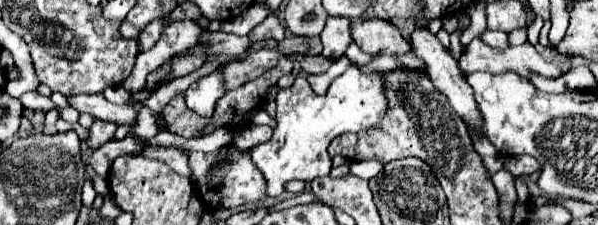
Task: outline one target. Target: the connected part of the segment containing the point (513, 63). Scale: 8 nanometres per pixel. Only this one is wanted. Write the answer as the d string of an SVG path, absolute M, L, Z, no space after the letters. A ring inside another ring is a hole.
M474 37L470 45L464 47L460 55L460 69L466 71L466 75L474 71L486 71L486 73L514 71L522 77L528 77L534 71L546 77L558 77L562 73L558 65L542 59L542 55L534 49L530 41L518 47L494 49L486 45L480 37Z

